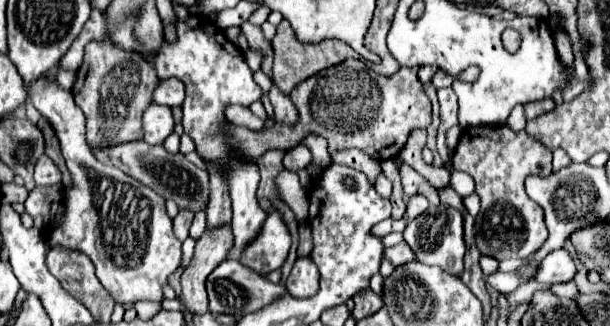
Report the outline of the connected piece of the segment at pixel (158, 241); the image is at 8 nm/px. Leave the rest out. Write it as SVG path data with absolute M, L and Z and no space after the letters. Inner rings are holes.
M44 74L30 82L28 96L34 108L54 128L66 166L74 180L74 188L66 190L64 196L64 222L60 228L50 230L48 246L60 244L84 252L94 262L96 276L102 286L120 304L136 304L140 300L162 302L162 288L168 276L180 268L182 260L182 242L174 236L172 220L164 208L164 198L122 170L104 166L94 158L90 146L86 144L84 114L76 106L72 92L62 90L58 82ZM108 188L112 188L112 200L106 198ZM108 204L112 208L112 218Z

